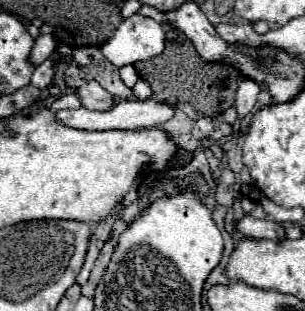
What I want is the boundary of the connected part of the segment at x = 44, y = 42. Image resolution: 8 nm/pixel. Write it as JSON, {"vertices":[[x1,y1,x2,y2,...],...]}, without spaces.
{"vertices":[[41,35,41,37,37,39,33,51,31,51,31,61,33,61,33,65,43,63,43,61,55,51,55,47,57,47,57,41,53,41,53,35]]}

